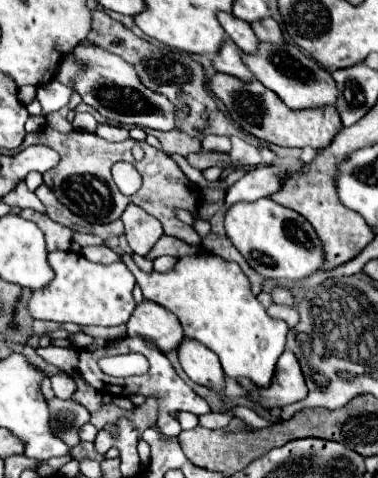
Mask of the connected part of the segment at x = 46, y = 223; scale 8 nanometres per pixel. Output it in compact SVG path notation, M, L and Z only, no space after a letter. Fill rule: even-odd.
M21 210L19 216L23 216L25 220L35 222L35 224L43 230L49 252L53 252L53 250L69 250L69 244L71 244L73 236L75 236L75 230L57 224L57 222L53 222L49 216L39 214L39 212L35 212L35 210Z

